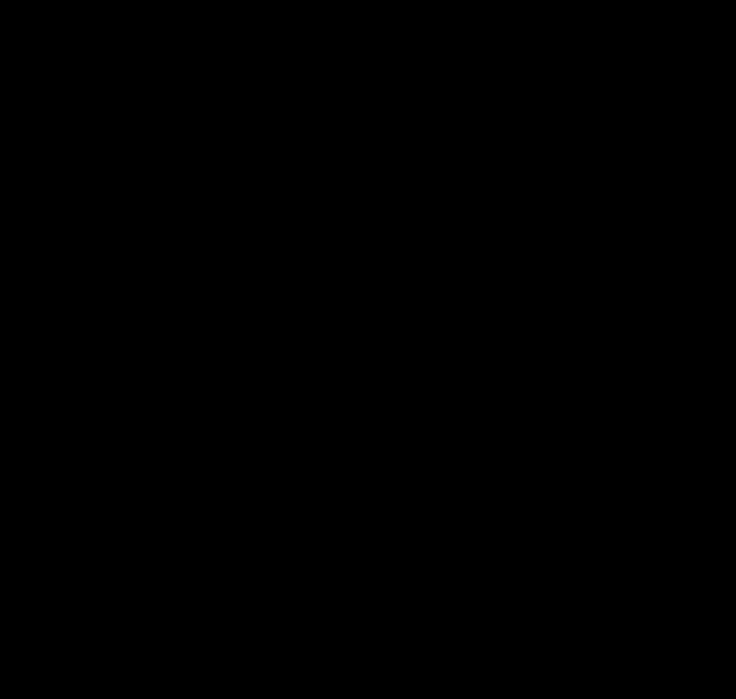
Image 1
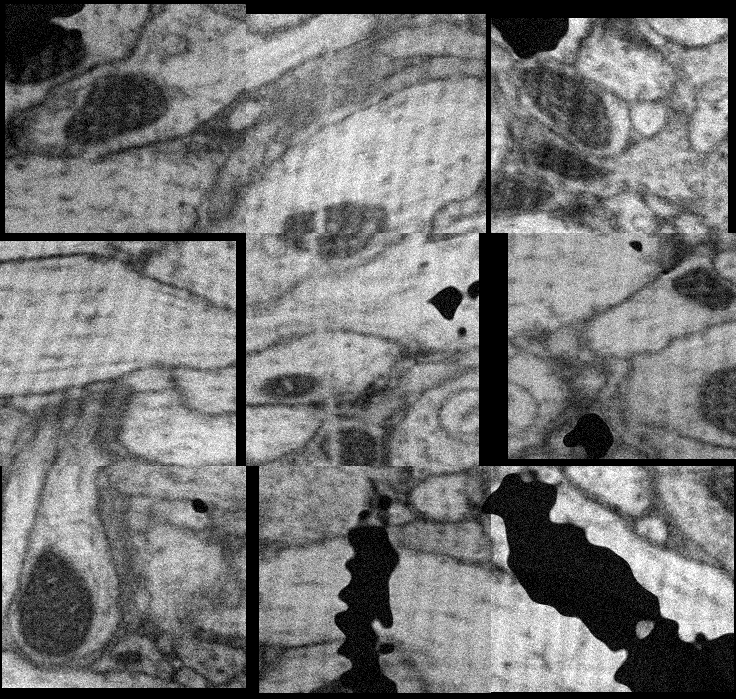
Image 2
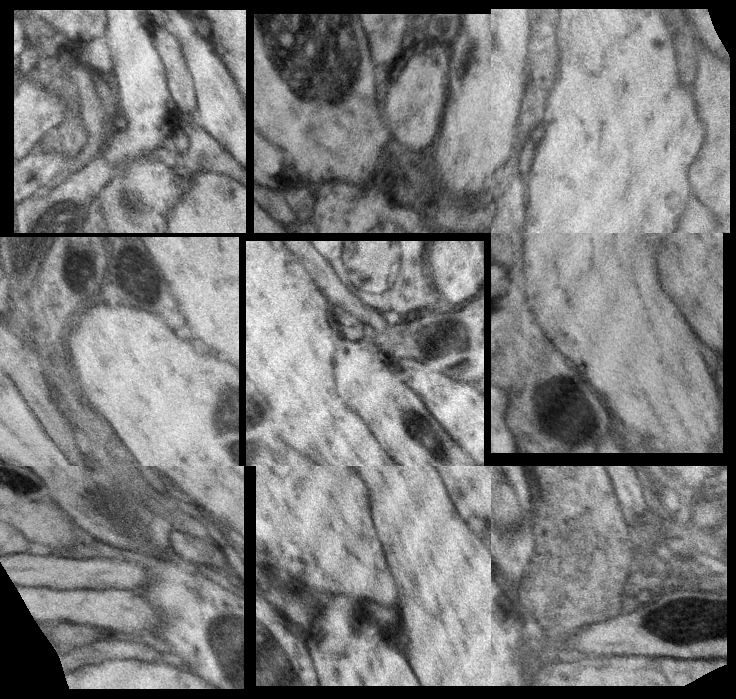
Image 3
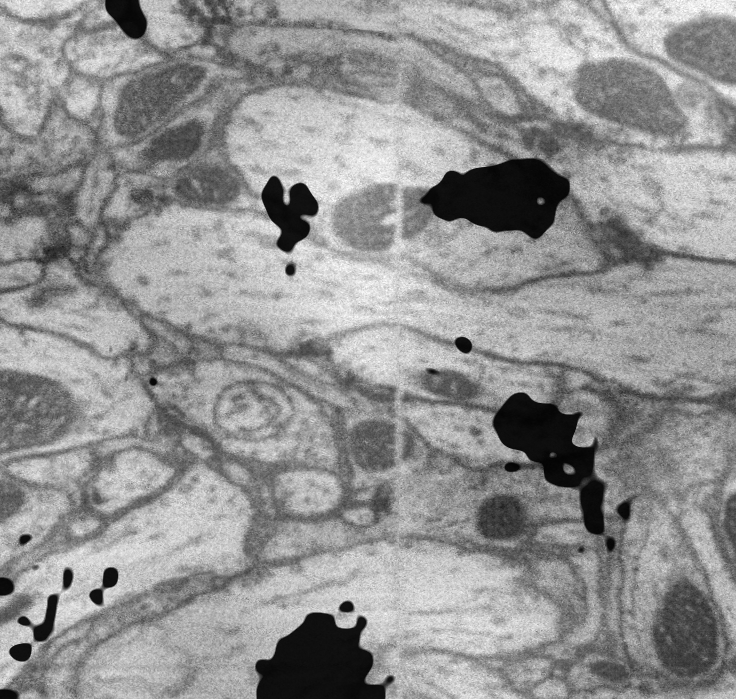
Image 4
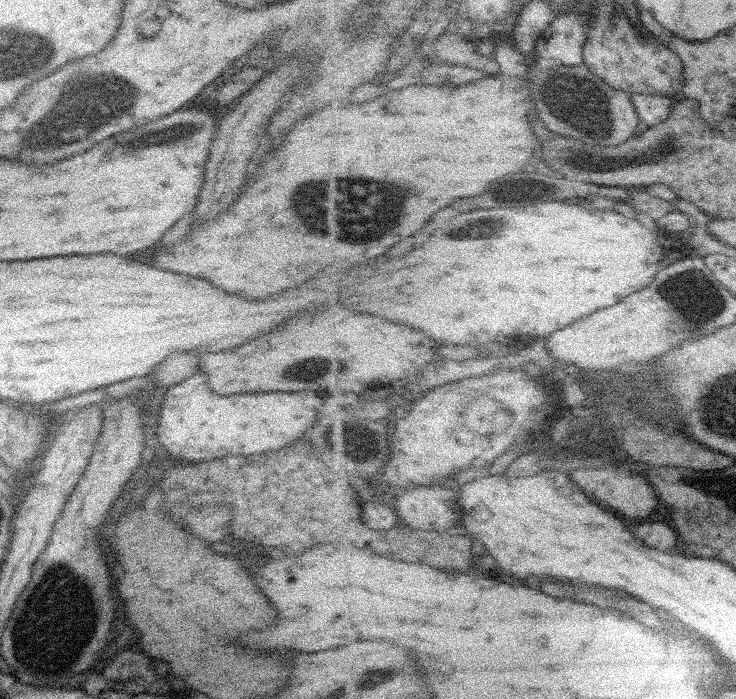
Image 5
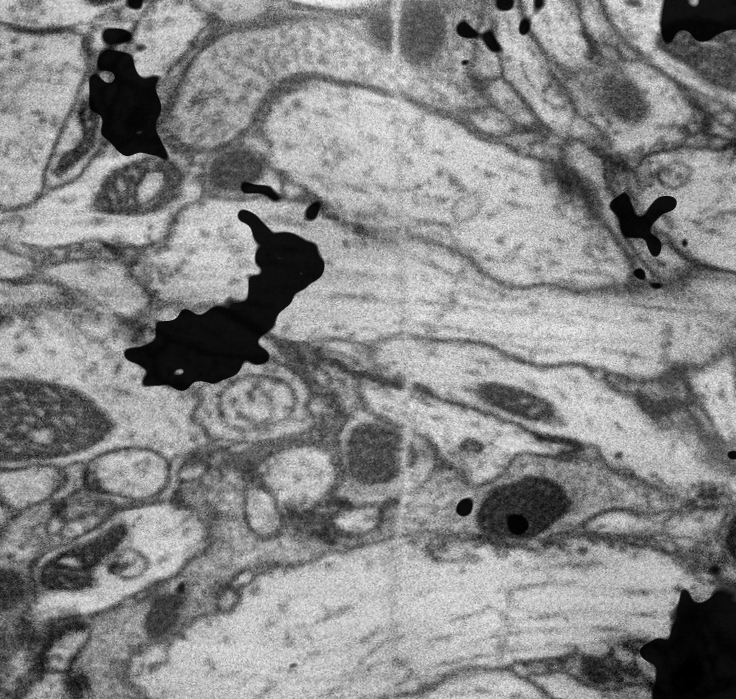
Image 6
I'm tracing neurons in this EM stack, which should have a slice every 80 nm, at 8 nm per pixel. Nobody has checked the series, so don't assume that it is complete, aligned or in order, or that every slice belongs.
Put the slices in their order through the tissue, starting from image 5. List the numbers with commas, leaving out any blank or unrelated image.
5, 2, 4, 3, 6

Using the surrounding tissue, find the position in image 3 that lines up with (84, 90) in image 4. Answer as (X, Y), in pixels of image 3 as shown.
(18, 184)

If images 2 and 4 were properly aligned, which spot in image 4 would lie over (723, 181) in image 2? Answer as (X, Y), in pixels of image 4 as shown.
(6, 159)

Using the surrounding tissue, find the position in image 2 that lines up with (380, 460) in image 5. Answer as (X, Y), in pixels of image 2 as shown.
(374, 464)

